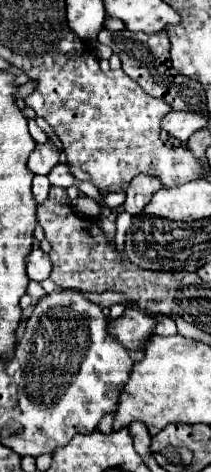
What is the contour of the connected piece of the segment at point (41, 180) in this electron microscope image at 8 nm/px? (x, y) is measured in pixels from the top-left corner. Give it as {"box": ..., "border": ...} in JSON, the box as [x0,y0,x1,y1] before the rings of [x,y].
{"box":[33,175,51,203],"border":[[[35,175],[35,179],[33,179],[33,197],[35,197],[37,203],[43,203],[47,199],[49,187],[51,187],[51,183],[45,175]]]}

